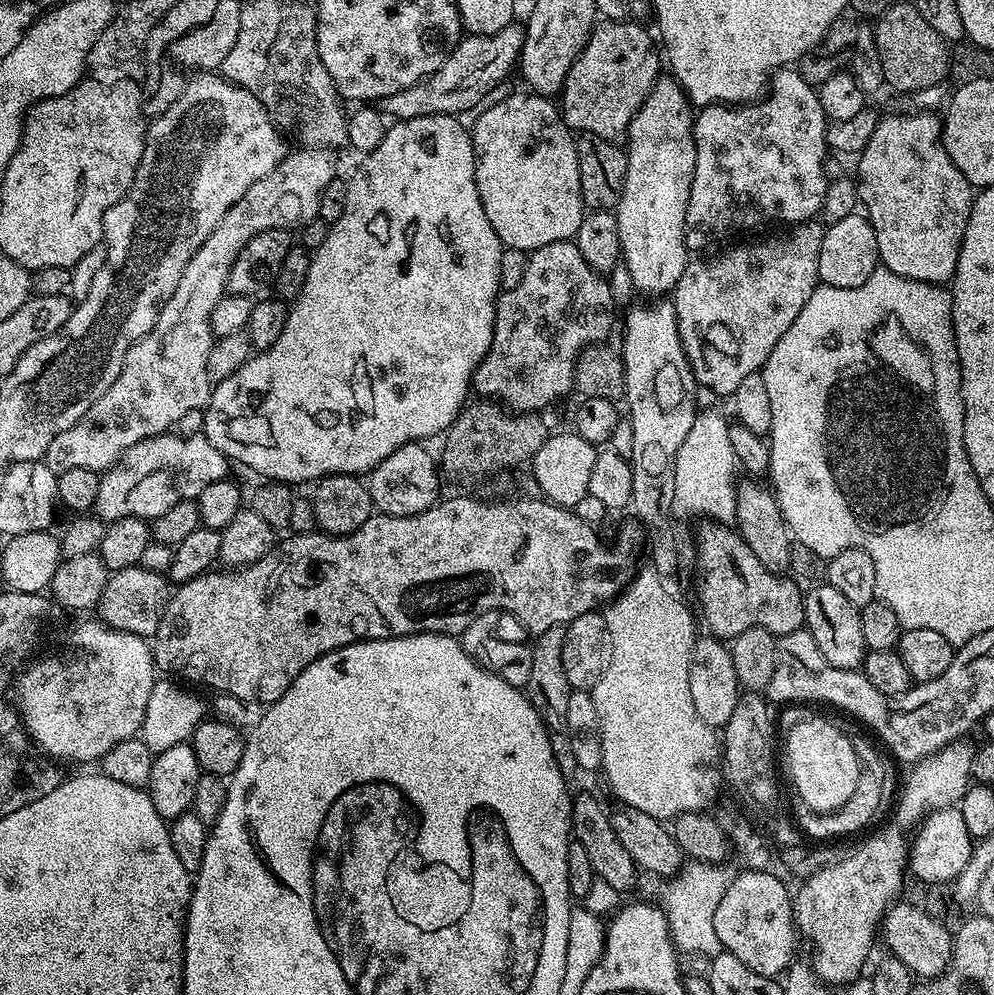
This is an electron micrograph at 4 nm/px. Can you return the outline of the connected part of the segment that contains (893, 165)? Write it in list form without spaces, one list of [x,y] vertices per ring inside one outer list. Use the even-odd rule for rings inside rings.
[[[909,111],[910,112],[906,113],[905,116],[884,116],[880,118],[877,122],[876,130],[872,136],[870,136],[870,140],[866,144],[864,150],[859,153],[860,176],[858,175],[858,200],[869,222],[872,224],[874,238],[878,242],[880,264],[890,269],[894,274],[902,274],[904,278],[914,278],[918,282],[944,286],[951,281],[952,275],[956,273],[960,243],[966,234],[966,222],[970,218],[970,210],[972,209],[972,201],[974,199],[974,189],[971,184],[966,182],[966,178],[962,178],[962,170],[958,170],[958,166],[954,166],[954,162],[950,162],[950,154],[946,154],[944,129],[942,127],[941,117],[933,114],[931,111]]]

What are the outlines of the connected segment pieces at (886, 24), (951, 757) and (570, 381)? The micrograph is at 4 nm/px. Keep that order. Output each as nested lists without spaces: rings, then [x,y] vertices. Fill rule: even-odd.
[[[899,2],[875,21],[878,58],[882,62],[885,85],[896,92],[911,94],[935,84],[944,84],[950,65],[950,48],[945,40],[918,14],[910,2]]]
[[[961,738],[947,744],[942,750],[911,765],[912,773],[904,784],[904,793],[900,796],[900,805],[896,808],[896,824],[900,828],[915,829],[928,813],[936,808],[951,808],[966,794],[973,783],[972,760],[976,757],[976,748]]]
[[[550,242],[550,246],[536,249],[528,257],[522,282],[499,293],[490,350],[484,355],[472,376],[471,391],[477,397],[499,402],[517,414],[543,413],[548,410],[544,408],[558,403],[568,391],[573,391],[576,363],[581,352],[594,344],[607,341],[612,319],[616,316],[616,308],[618,304],[612,298],[608,280],[595,272],[586,262],[586,258],[582,258],[582,250],[578,250],[575,242]]]

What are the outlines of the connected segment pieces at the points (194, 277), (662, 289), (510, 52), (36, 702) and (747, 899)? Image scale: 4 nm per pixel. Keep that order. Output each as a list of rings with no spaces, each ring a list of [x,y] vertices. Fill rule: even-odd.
[[[300,146],[295,150],[297,152],[289,151],[285,154],[282,162],[278,162],[278,166],[274,166],[274,170],[266,174],[266,178],[254,182],[254,186],[250,186],[250,190],[246,190],[246,194],[242,194],[242,198],[238,198],[238,202],[234,202],[230,210],[226,210],[222,222],[214,226],[210,238],[206,238],[206,242],[202,242],[194,258],[190,258],[174,294],[170,294],[170,298],[160,308],[152,329],[130,346],[118,378],[114,378],[114,382],[95,400],[90,410],[82,414],[78,423],[70,426],[70,430],[58,434],[54,442],[50,442],[42,459],[53,474],[59,474],[70,466],[83,466],[86,470],[103,473],[104,469],[111,466],[130,446],[142,442],[147,436],[167,433],[171,429],[168,427],[178,423],[183,416],[196,411],[199,413],[208,407],[208,400],[212,397],[214,387],[208,375],[208,359],[214,343],[212,311],[216,303],[226,295],[228,279],[238,254],[244,249],[246,242],[250,242],[250,238],[254,238],[254,234],[262,230],[271,228],[292,230],[308,220],[317,219],[320,215],[322,190],[326,190],[326,186],[330,186],[330,182],[337,179],[336,160],[332,157],[335,156],[333,149]]]
[[[661,75],[660,79],[650,90],[646,102],[638,110],[638,114],[630,122],[626,137],[626,151],[628,153],[628,165],[626,166],[626,182],[622,186],[620,200],[614,209],[618,218],[618,238],[620,239],[620,251],[622,253],[623,267],[628,269],[632,279],[632,287],[637,293],[645,292],[648,298],[664,298],[675,289],[678,278],[682,278],[682,270],[688,265],[690,249],[684,245],[684,227],[686,226],[686,206],[690,202],[690,186],[694,182],[694,162],[696,161],[696,147],[694,146],[694,105],[688,100],[688,95],[682,90],[682,86],[671,75]]]
[[[513,22],[498,30],[498,34],[489,36],[465,35],[448,56],[425,80],[414,86],[406,86],[406,90],[398,90],[398,94],[390,94],[379,101],[378,107],[385,116],[393,121],[409,120],[426,114],[447,112],[457,114],[470,108],[474,102],[488,90],[509,79],[508,71],[517,67],[520,51],[524,45],[524,28]]]
[[[99,618],[82,621],[69,634],[68,644],[72,647],[69,652],[45,660],[33,659],[15,677],[14,707],[33,745],[48,758],[56,762],[69,760],[72,764],[92,764],[95,760],[97,763],[118,742],[126,742],[139,733],[150,692],[158,681],[156,660],[152,657],[152,645],[145,637],[114,630]]]
[[[769,870],[737,871],[718,911],[714,913],[714,930],[718,933],[720,947],[734,954],[734,958],[746,962],[754,974],[773,978],[787,973],[796,952],[798,929],[794,911],[794,896],[788,888]]]

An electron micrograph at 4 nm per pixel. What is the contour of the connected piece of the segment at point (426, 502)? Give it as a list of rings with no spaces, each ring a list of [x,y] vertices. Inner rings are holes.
[[[423,443],[407,444],[390,458],[383,460],[378,467],[372,469],[367,477],[368,493],[372,499],[372,507],[377,513],[390,516],[413,516],[425,510],[441,499],[438,460],[424,449]],[[437,472],[437,473],[436,473]]]

